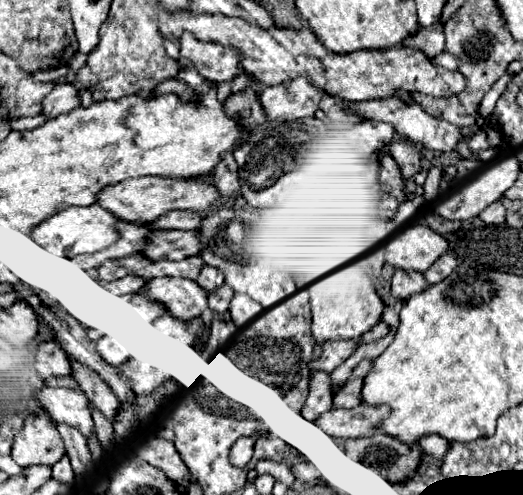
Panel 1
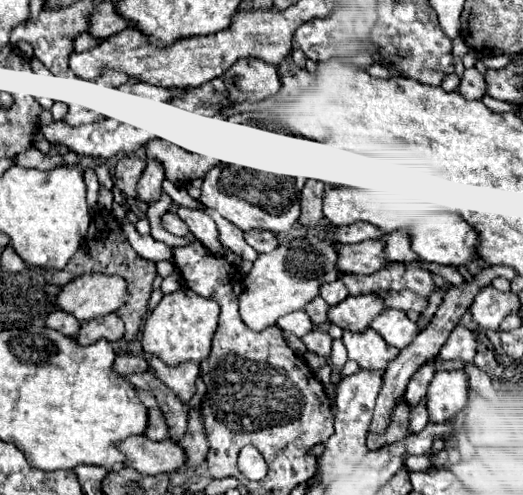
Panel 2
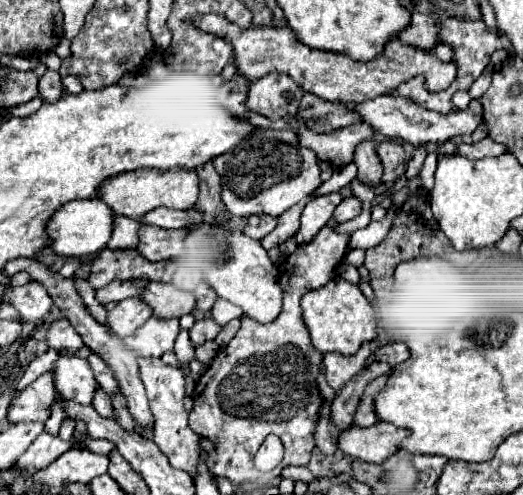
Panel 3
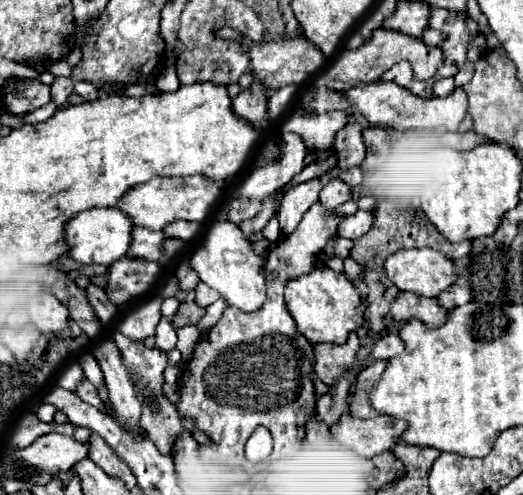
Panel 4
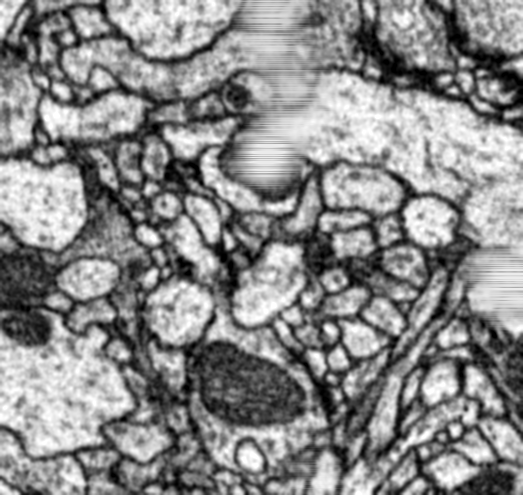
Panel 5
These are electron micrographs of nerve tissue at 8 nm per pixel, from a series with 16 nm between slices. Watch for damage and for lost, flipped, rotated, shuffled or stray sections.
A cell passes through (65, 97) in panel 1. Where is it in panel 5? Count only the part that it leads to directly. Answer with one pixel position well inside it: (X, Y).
(464, 80)

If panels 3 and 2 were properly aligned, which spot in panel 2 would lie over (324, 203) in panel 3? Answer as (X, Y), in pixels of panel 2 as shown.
(195, 218)

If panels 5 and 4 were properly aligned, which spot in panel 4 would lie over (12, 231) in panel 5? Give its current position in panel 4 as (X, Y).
(500, 219)

